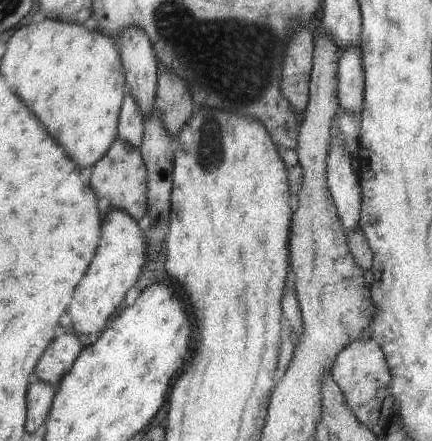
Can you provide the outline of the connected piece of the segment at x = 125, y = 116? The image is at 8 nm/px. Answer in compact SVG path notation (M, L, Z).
M126 93L119 114L117 138L139 148L142 144L144 123L144 116L140 112L134 97Z

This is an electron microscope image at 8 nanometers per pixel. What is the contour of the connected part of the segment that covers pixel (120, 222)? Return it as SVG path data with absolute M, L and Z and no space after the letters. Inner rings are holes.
M109 208L101 220L101 235L90 268L74 290L76 304L68 306L68 314L73 322L70 330L88 336L104 330L121 309L126 292L136 284L145 262L143 232L137 222L127 212Z

